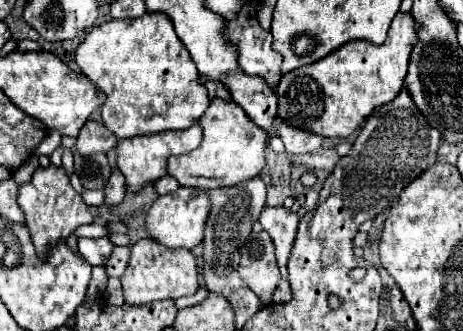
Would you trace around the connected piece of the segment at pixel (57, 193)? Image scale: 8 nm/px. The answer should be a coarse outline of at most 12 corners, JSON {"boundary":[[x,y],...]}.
{"boundary":[[37,168],[19,186],[41,260],[93,222],[65,168]]}

